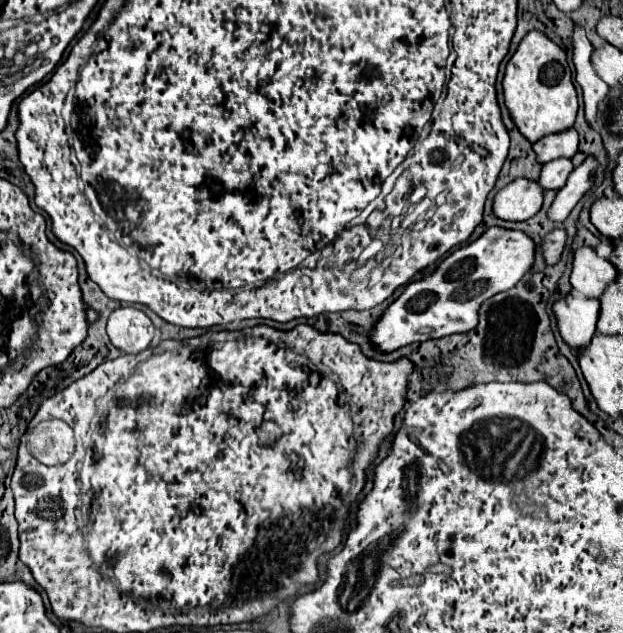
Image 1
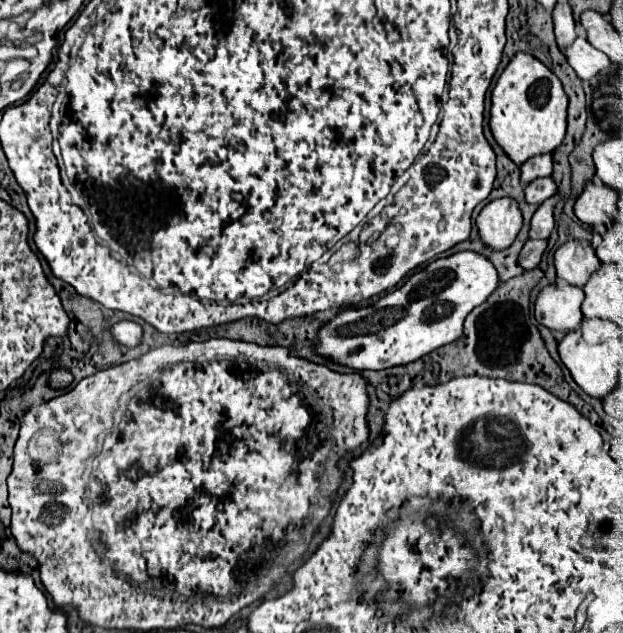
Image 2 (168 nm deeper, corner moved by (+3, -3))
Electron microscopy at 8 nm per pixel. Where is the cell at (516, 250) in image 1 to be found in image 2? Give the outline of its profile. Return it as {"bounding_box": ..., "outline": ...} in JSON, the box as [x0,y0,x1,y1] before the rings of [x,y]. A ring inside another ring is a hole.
{"bounding_box":[317,250,501,370],"outline":[[[473,250],[455,252],[447,258],[437,258],[427,268],[415,272],[401,288],[395,292],[379,298],[373,306],[361,308],[361,310],[345,310],[335,320],[331,320],[325,328],[319,332],[319,346],[317,352],[341,362],[345,366],[351,366],[355,370],[385,370],[391,366],[401,366],[407,362],[413,362],[445,344],[455,342],[463,334],[463,322],[467,314],[485,302],[501,284],[499,272],[495,270],[493,262]]]}

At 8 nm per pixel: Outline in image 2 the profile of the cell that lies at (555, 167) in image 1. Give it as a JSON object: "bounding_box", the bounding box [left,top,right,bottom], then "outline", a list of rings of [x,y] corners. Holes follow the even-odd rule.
{"bounding_box":[525,176,557,204],"outline":[[[551,176],[537,178],[525,186],[525,198],[527,198],[527,202],[533,202],[533,204],[541,204],[555,192],[557,192],[557,184]]]}

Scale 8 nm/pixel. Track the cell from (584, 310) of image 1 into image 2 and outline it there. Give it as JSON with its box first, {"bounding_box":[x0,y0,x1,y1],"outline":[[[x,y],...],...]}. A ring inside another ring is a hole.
{"bounding_box":[535,282,585,334],"outline":[[[555,282],[551,286],[545,286],[537,296],[535,318],[549,330],[569,334],[581,326],[583,300],[585,292],[581,288],[573,288],[565,282]]]}

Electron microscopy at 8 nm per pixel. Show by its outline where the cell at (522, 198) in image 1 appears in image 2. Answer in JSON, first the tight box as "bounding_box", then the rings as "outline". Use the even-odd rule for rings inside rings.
{"bounding_box":[477,198,523,250],"outline":[[[497,198],[477,216],[481,240],[495,250],[507,248],[523,226],[523,214],[515,198]]]}

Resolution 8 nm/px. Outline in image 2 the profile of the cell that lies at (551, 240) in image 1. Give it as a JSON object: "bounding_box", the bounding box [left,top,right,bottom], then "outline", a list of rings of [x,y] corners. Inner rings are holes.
{"bounding_box":[519,240,547,270],"outline":[[[529,240],[521,254],[519,254],[519,264],[525,268],[525,270],[531,270],[531,268],[537,268],[541,258],[543,258],[543,252],[547,248],[547,240]]]}

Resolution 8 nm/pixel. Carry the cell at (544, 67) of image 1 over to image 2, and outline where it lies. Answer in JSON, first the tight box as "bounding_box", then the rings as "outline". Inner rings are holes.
{"bounding_box":[489,52,569,164],"outline":[[[517,52],[491,92],[489,126],[509,158],[515,164],[523,164],[537,154],[553,152],[563,142],[567,130],[567,108],[569,98],[561,80],[535,56]]]}

